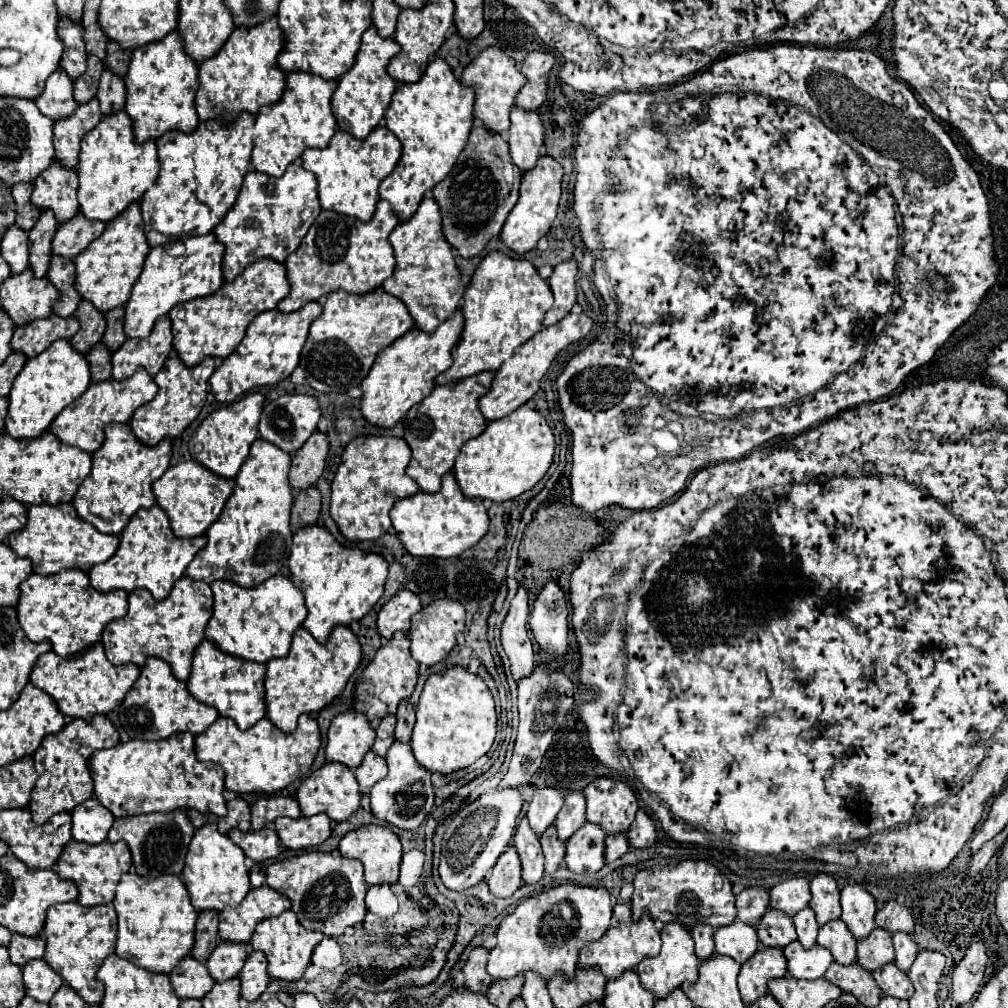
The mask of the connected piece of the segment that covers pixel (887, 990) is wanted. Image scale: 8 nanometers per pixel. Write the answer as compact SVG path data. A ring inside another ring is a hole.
M887 963L883 969L877 969L873 973L879 989L883 991L883 995L887 997L895 997L895 999L909 999L913 989L911 989L911 981L909 977L897 969L895 963Z

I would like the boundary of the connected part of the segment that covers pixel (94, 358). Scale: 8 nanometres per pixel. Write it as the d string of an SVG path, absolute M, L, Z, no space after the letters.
M103 343L95 345L95 349L91 349L91 353L85 355L89 369L91 369L91 381L107 381L111 379L111 353L107 351L107 347Z

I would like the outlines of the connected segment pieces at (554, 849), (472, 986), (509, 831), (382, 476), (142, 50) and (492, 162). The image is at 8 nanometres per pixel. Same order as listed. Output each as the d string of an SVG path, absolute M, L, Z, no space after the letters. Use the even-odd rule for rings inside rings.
M551 827L551 829L547 829L547 833L543 833L541 847L543 847L543 853L545 853L545 877L549 877L553 871L557 871L563 865L565 845L557 841L557 833Z
M475 947L469 955L469 961L463 967L463 975L465 975L465 987L473 993L481 993L485 995L489 985L491 985L491 977L487 977L487 955L489 951L483 947Z
M521 789L489 791L477 801L463 805L461 811L451 819L441 841L439 877L447 889L463 891L487 877L499 855L511 843L517 829L517 817L521 811Z
M359 437L351 441L343 455L341 465L331 481L331 517L341 535L349 541L367 541L385 535L391 527L389 511L395 501L411 497L419 491L415 481L405 475L411 461L411 449L399 437Z
M177 31L169 33L157 43L135 49L131 55L129 71L123 77L123 81L127 89L125 113L133 121L133 135L137 143L157 139L167 131L191 133L197 127L199 117L195 113L193 103L195 91L199 89L197 63L185 55Z
M475 123L451 173L433 189L433 199L441 211L443 235L461 257L475 257L489 243L489 239L501 233L509 211L517 203L519 183L521 173L511 161L505 137L491 135L481 123Z

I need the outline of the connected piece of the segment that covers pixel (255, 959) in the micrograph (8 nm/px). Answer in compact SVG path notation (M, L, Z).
M253 951L241 973L239 973L239 981L241 981L241 997L245 1001L257 1001L261 997L261 993L267 989L267 981L269 981L269 975L267 975L267 959L263 957L263 953L259 951Z

